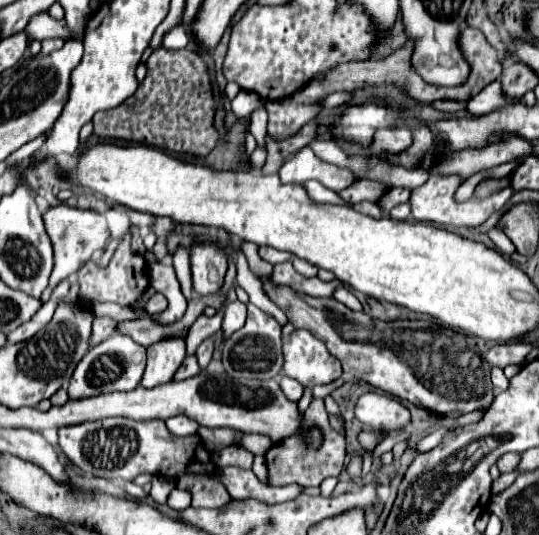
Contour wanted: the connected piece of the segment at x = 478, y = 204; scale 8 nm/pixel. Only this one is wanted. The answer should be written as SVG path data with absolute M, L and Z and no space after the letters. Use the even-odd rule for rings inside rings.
M431 175L425 185L413 189L409 205L411 205L411 217L415 221L427 221L427 223L437 223L437 225L451 225L451 227L473 227L481 225L491 213L501 211L503 205L513 197L513 189L507 187L487 199L469 199L465 203L457 203L453 199L455 189L459 187L459 177L435 177Z

